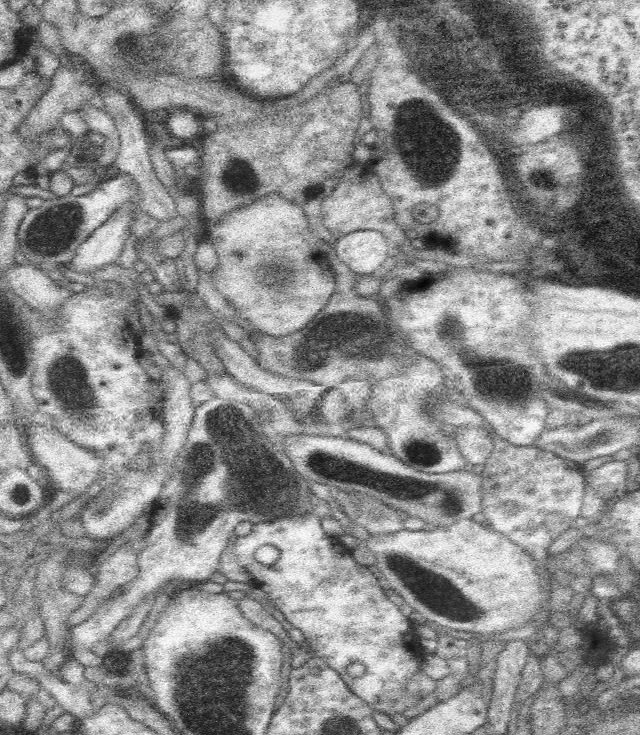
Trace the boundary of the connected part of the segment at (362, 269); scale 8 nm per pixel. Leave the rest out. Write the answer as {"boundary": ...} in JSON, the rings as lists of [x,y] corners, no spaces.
{"boundary":[[[354,231],[331,243],[335,258],[348,264],[358,276],[386,271],[388,266],[382,264],[389,264],[387,244],[385,236],[378,231]]]}

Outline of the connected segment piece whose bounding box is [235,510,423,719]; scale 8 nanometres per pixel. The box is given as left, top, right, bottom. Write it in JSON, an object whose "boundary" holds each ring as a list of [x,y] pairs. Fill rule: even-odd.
{"boundary":[[[310,510],[305,513],[298,513],[296,516],[282,516],[282,518],[276,518],[276,520],[267,520],[262,521],[260,524],[256,524],[254,528],[251,528],[251,532],[248,536],[238,537],[238,544],[236,544],[236,558],[238,558],[238,562],[244,566],[244,568],[248,569],[248,572],[252,574],[253,584],[259,586],[261,590],[263,590],[267,596],[267,598],[272,602],[272,606],[276,606],[278,610],[284,616],[286,616],[286,620],[289,622],[289,627],[298,628],[301,630],[304,635],[304,644],[308,648],[311,648],[313,652],[316,653],[315,656],[320,657],[325,660],[326,665],[328,667],[339,672],[340,677],[344,679],[344,682],[348,685],[348,688],[360,699],[362,699],[366,705],[370,706],[374,711],[382,711],[383,714],[388,713],[387,715],[395,713],[403,713],[406,718],[410,719],[410,712],[414,709],[414,707],[418,704],[421,698],[407,698],[405,694],[403,694],[403,684],[405,680],[408,680],[410,676],[412,676],[416,671],[420,670],[421,656],[422,654],[418,654],[419,649],[415,645],[415,632],[414,632],[414,623],[410,620],[403,612],[398,610],[398,605],[394,602],[390,602],[388,600],[388,595],[385,590],[380,588],[381,584],[378,584],[379,580],[374,576],[366,566],[362,564],[358,564],[354,557],[351,555],[351,550],[344,547],[337,538],[329,537],[324,529],[321,527],[321,520],[318,518],[318,515],[314,516],[314,513]],[[264,544],[272,544],[272,546],[276,546],[278,550],[280,550],[280,558],[271,564],[270,566],[264,566],[260,564],[256,558],[252,558],[252,554],[260,548],[260,546],[264,546]]]}

